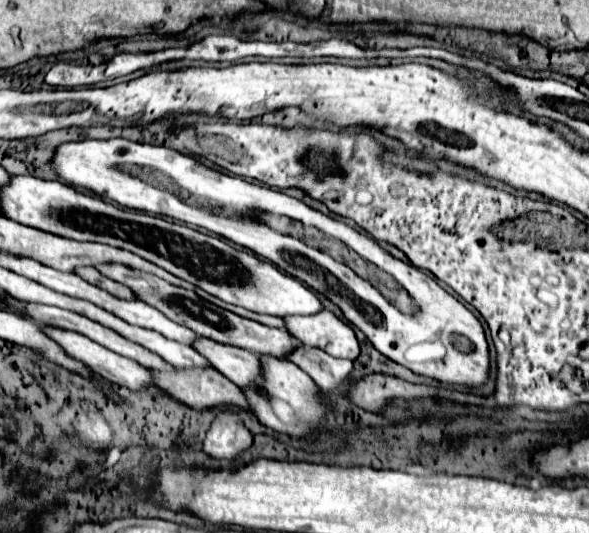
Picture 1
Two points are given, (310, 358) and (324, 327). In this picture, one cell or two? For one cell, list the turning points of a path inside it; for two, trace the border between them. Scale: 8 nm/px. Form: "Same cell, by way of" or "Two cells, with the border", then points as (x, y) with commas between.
Two cells, with the border (298, 344), (307, 345), (307, 347), (322, 349), (323, 351), (325, 351), (325, 353), (328, 353), (333, 357), (348, 359), (353, 362)

